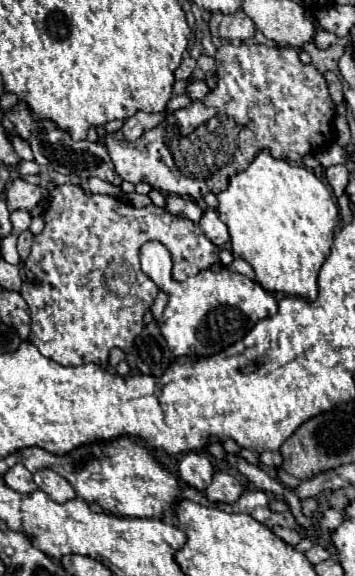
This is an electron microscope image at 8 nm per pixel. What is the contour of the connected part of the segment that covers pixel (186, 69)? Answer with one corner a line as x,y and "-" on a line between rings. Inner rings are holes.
185,54
181,66
175,70
175,78
177,78
177,80
189,80
189,76
191,76
193,70
195,70
195,64
197,64
197,62
195,62
189,54

